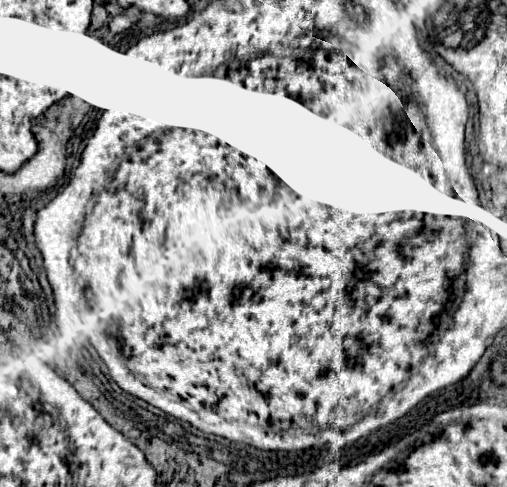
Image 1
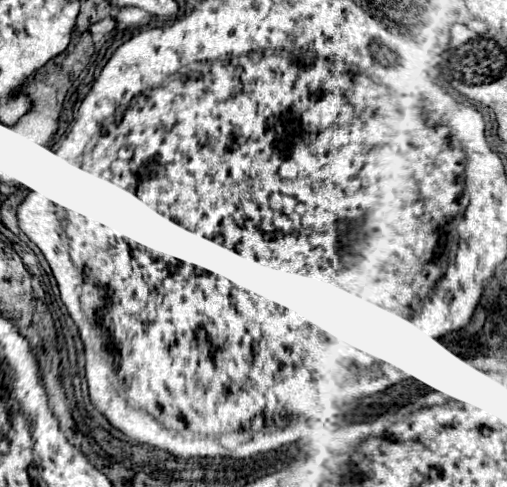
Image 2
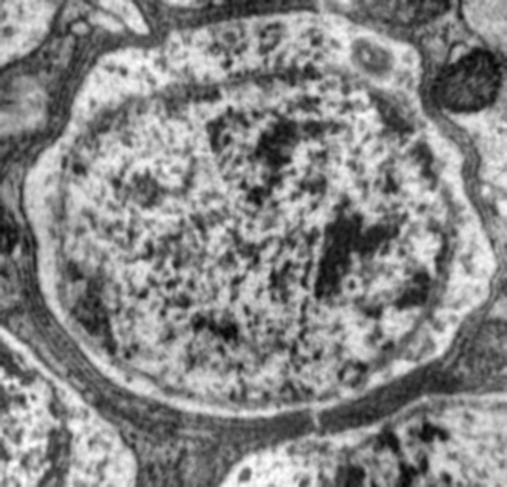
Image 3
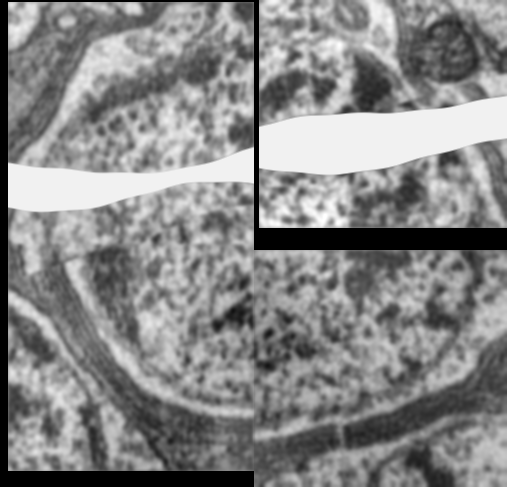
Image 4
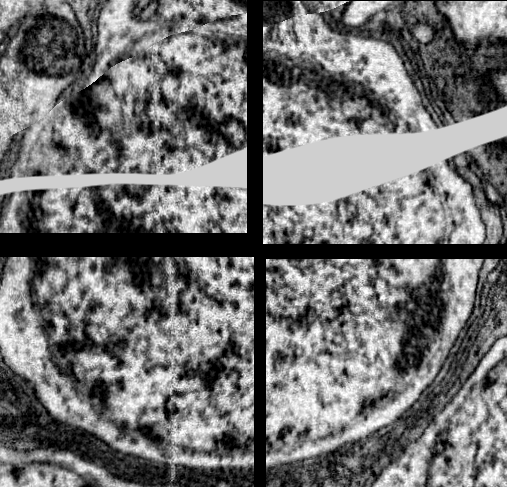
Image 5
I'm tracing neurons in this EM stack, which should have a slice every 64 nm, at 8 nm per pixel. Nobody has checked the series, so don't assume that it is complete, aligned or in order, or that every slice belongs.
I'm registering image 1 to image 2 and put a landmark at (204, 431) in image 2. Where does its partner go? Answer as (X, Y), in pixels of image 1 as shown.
(224, 419)

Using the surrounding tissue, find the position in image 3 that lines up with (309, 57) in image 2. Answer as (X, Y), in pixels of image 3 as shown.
(291, 76)

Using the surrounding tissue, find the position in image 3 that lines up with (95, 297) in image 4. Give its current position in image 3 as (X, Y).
(67, 312)

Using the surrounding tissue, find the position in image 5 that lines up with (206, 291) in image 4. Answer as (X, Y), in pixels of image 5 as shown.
(324, 326)

